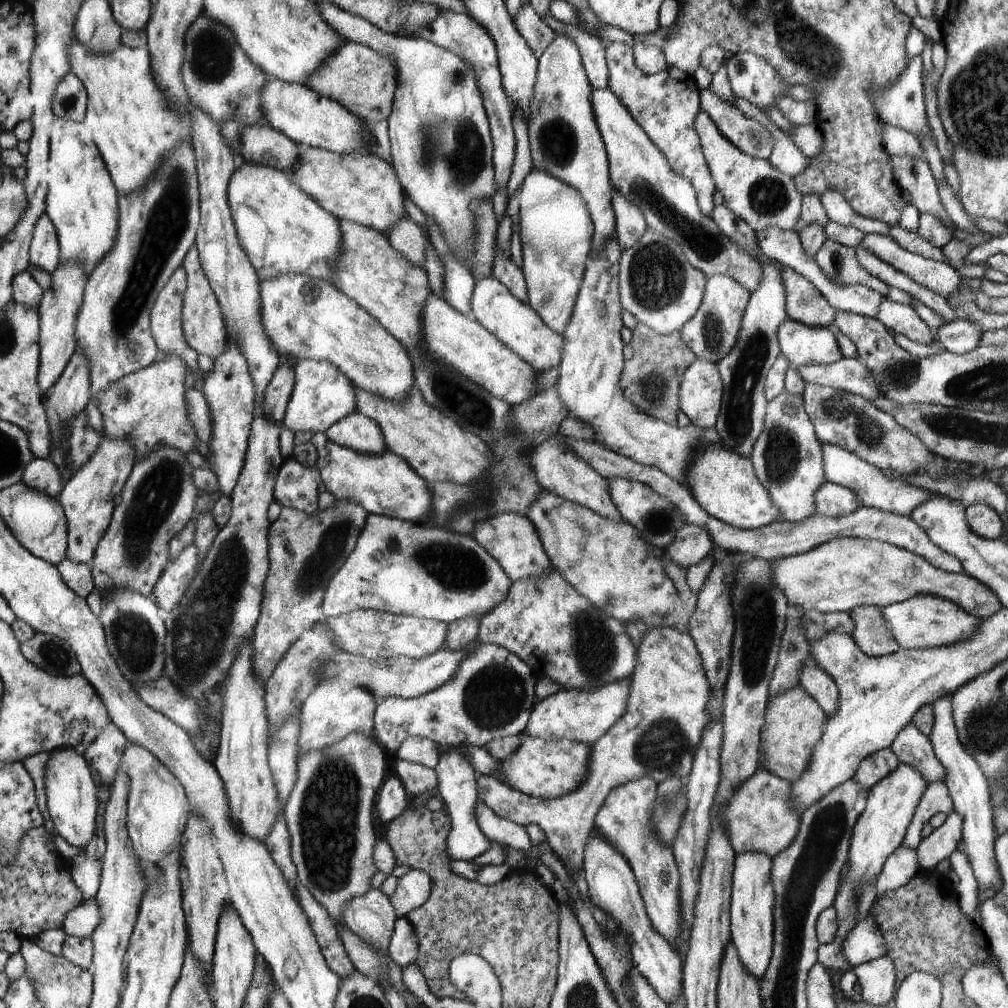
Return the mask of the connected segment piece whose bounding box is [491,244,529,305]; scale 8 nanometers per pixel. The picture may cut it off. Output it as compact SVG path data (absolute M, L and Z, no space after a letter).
M498 244L495 265L491 275L506 286L514 298L520 300L522 304L528 305L529 296L522 269L514 261L503 256Z

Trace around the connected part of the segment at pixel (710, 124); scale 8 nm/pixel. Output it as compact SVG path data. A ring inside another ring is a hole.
M698 111L693 125L713 183L720 192L723 203L738 218L747 222L754 232L766 227L792 231L799 219L803 201L803 196L796 190L793 178L781 173L768 160L755 159L744 154L718 130L716 123L706 112Z

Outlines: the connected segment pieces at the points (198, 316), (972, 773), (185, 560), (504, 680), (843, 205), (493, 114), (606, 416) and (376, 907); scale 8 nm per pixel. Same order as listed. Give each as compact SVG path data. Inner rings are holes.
M191 246L181 264L186 271L187 284L183 294L181 314L181 331L186 344L197 352L198 355L206 355L213 359L220 354L226 346L225 320L214 291L210 288L205 277L197 246Z
M940 695L931 702L934 722L928 737L936 758L945 768L944 783L949 790L954 811L958 812L963 820L960 848L966 849L966 856L969 858L977 882L986 889L994 889L996 894L1003 887L1003 880L994 854L996 836L994 836L990 784L980 765L971 754L968 754L958 738L950 698L948 695Z
M194 543L167 563L154 587L153 600L162 614L169 613L185 595L190 581L195 577L201 560Z
M480 643L462 658L452 678L439 689L411 699L388 697L380 700L374 717L374 738L384 750L396 752L404 740L416 735L446 747L470 744L473 747L483 747L494 739L521 736L537 701L534 694L536 679L533 670L507 648Z
M828 189L820 197L820 202L824 205L827 217L832 223L843 227L854 227L865 234L875 233L891 237L890 230L892 227L889 224L855 213L838 191Z
M444 11L438 15L434 22L429 22L428 26L420 29L414 35L404 35L403 31L396 36L420 37L436 46L445 48L459 56L476 75L476 80L482 95L483 105L488 117L491 137L493 142L492 166L493 166L493 185L495 190L504 189L510 178L512 163L516 156L516 139L512 128L513 108L510 104L502 86L502 77L499 71L497 57L497 46L488 31L477 23L466 13L455 13Z
M612 238L603 251L590 255L587 260L571 321L561 334L564 344L562 360L557 366L557 396L567 410L565 419L572 417L589 425L597 445L634 462L657 468L684 484L684 471L700 441L724 446L715 429L703 429L692 424L684 428L673 427L639 411L620 390L619 380L626 362L623 354L625 344L620 335L623 327L623 308L619 301L621 254L618 241Z
M370 889L365 895L349 900L343 912L343 924L383 957L389 956L389 942L397 918L389 896L380 889Z

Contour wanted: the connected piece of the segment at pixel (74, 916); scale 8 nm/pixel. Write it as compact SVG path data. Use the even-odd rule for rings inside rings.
M92 897L67 912L61 927L67 936L91 938L101 922L99 902L96 897Z

